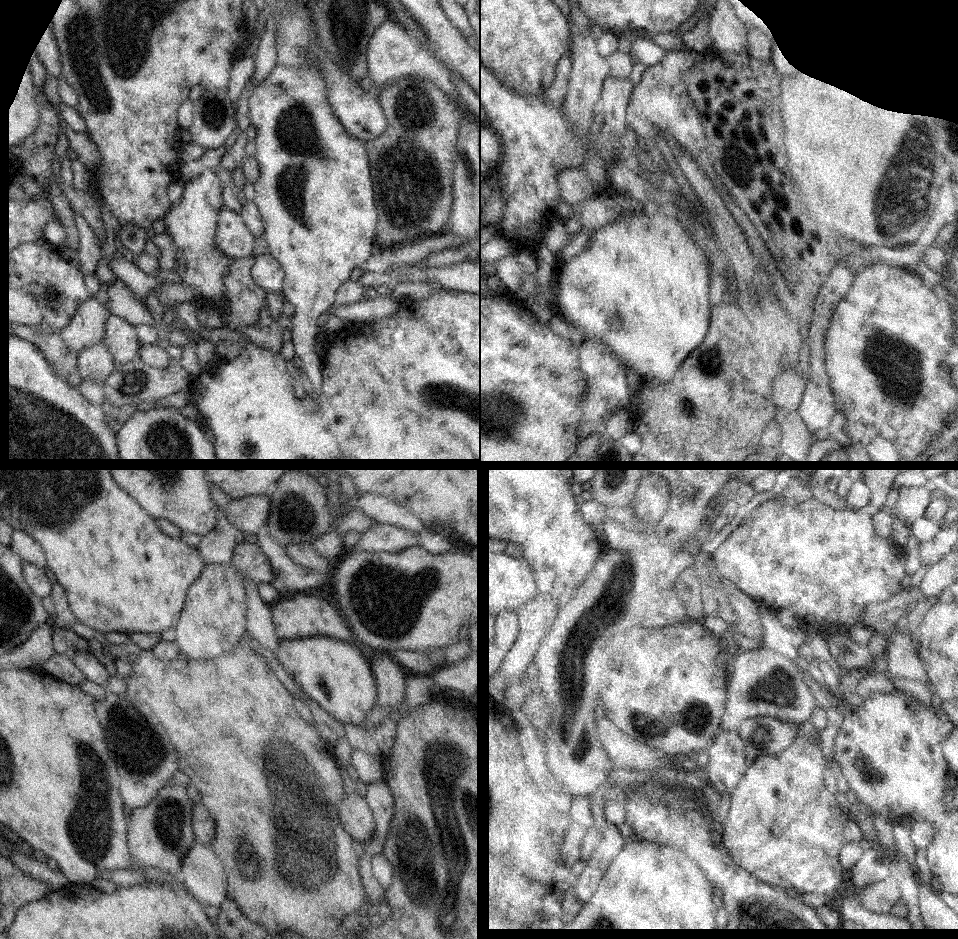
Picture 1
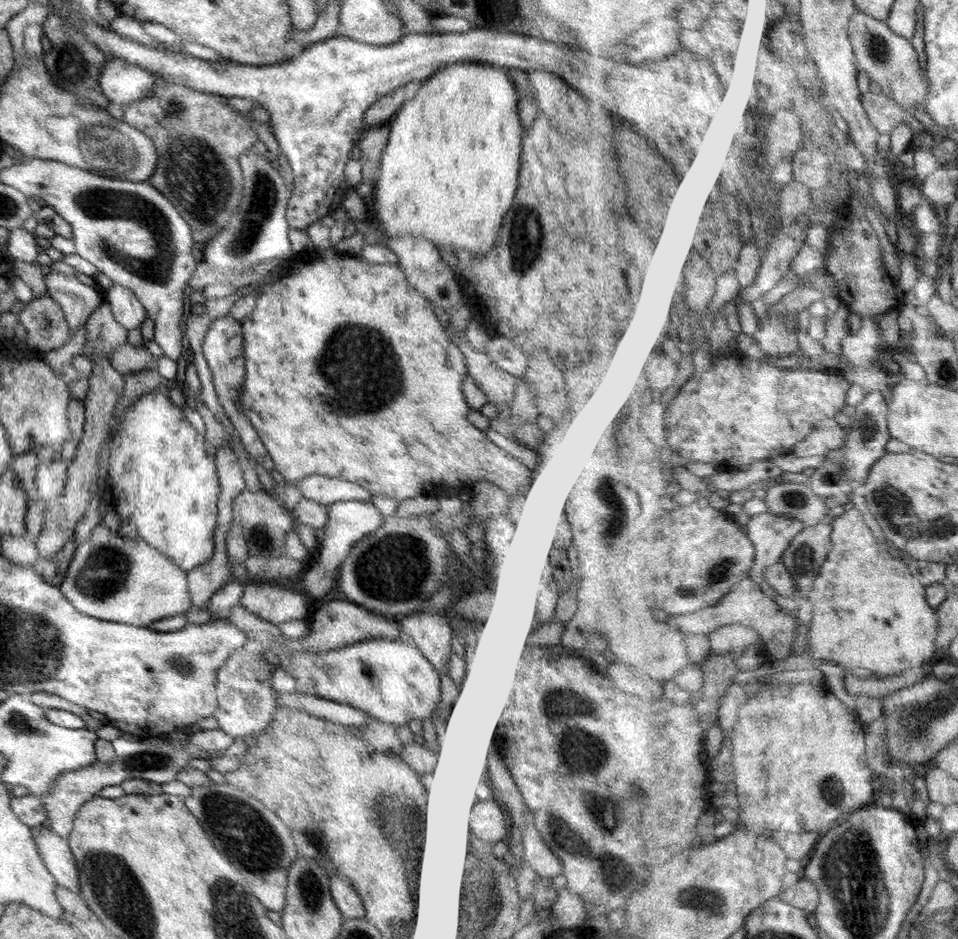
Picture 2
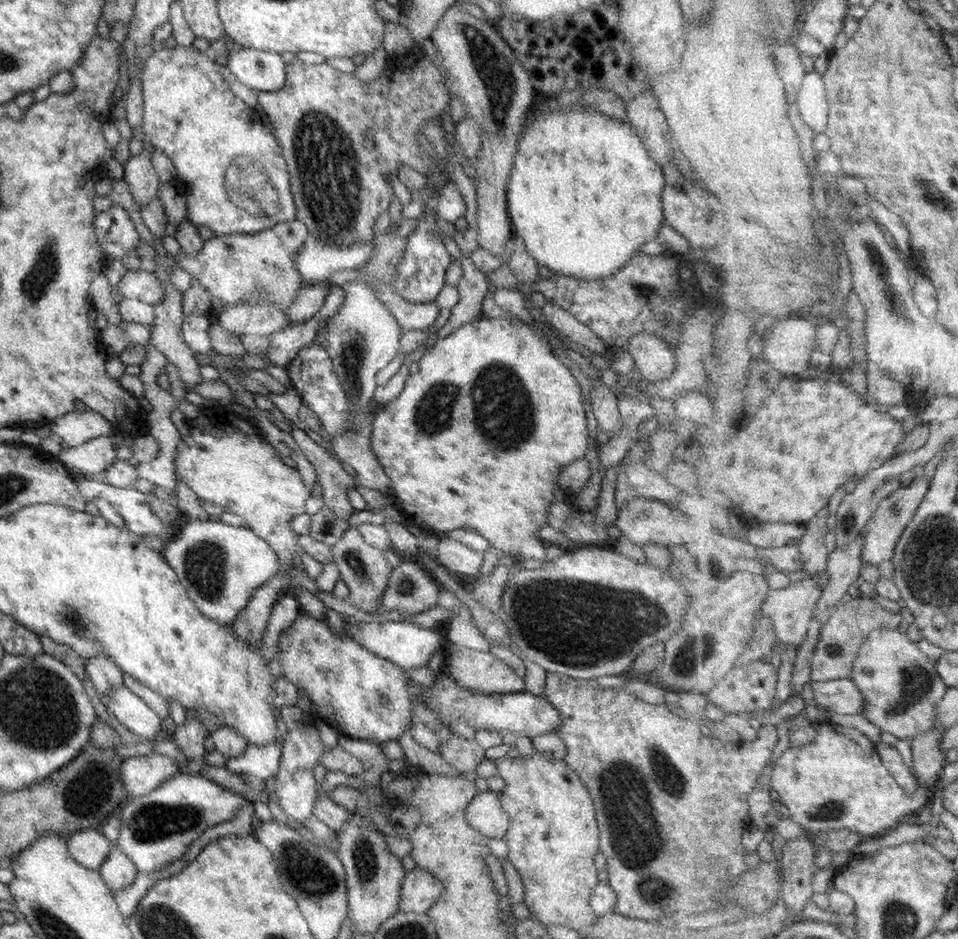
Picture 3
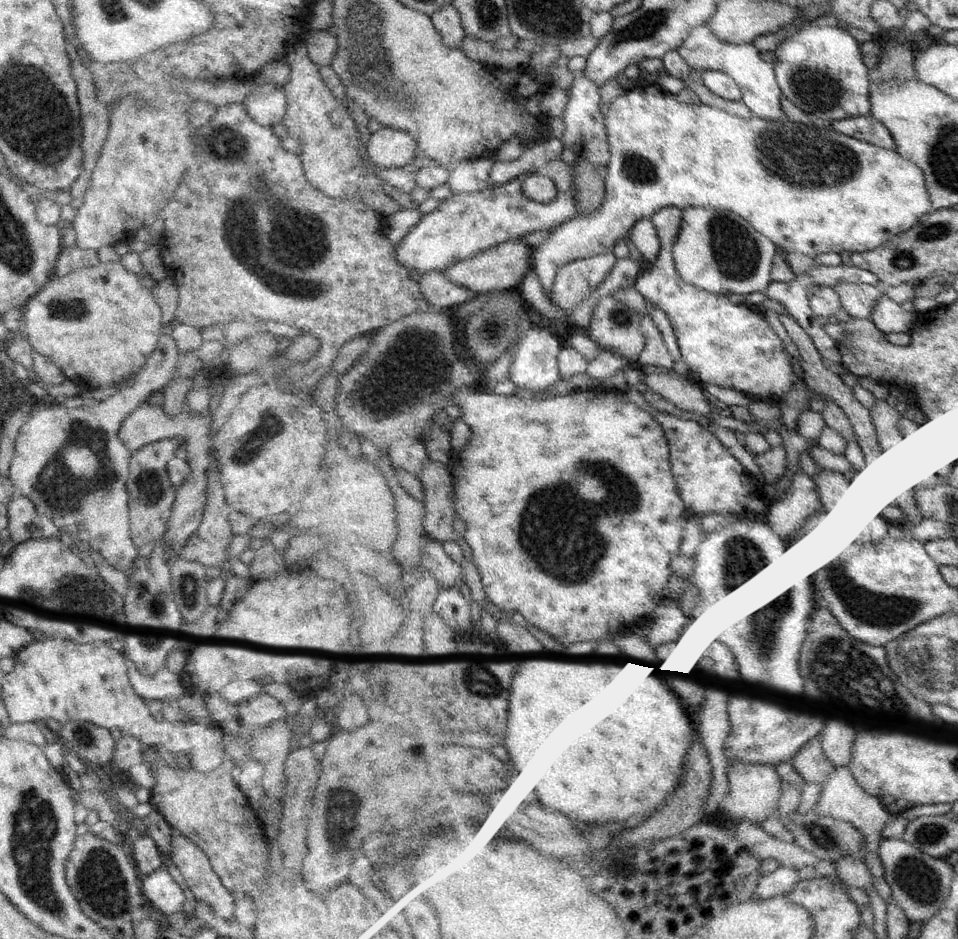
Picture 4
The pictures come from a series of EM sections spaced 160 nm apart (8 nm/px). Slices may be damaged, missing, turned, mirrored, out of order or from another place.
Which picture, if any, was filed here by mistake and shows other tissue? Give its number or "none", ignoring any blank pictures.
none

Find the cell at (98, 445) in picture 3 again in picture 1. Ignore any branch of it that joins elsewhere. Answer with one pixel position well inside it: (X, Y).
(93, 365)

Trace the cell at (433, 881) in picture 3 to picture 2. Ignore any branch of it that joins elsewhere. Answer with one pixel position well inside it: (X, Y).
(349, 904)

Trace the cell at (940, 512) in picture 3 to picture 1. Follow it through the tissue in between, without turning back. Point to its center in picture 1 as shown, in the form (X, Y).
(892, 756)

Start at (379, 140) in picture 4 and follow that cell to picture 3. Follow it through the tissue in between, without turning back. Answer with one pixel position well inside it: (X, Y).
(484, 813)

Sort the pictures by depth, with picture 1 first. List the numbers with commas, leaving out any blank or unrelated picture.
1, 2, 4, 3

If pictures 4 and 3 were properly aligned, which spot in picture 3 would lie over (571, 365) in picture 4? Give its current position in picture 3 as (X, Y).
(427, 550)

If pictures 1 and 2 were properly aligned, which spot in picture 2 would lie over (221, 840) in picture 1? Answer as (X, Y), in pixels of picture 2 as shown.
(362, 914)

